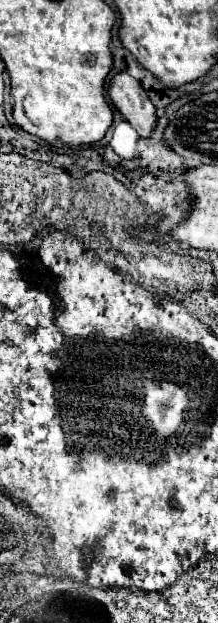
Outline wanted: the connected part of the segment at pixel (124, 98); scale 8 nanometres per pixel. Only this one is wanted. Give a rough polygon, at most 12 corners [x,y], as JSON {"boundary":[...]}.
{"boundary":[[126,71],[110,85],[110,99],[140,137],[158,115],[146,91]]}

